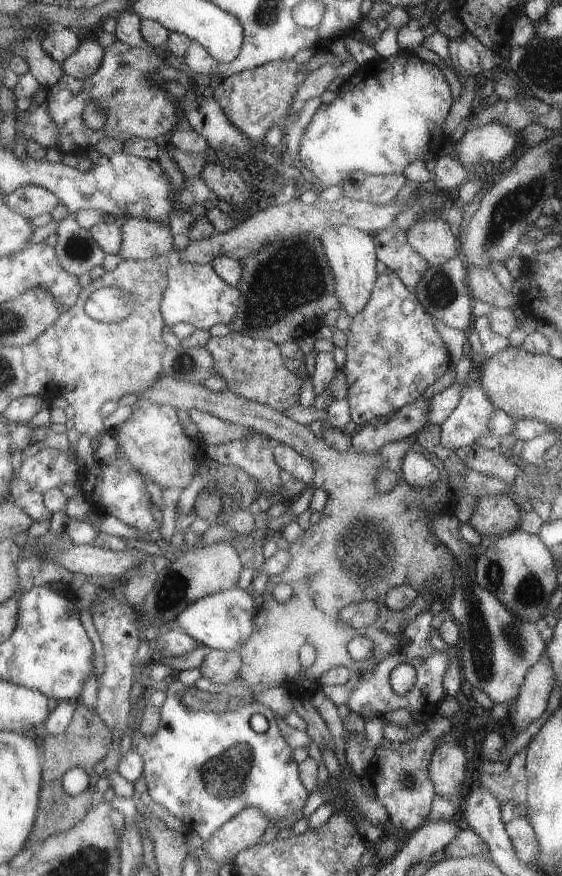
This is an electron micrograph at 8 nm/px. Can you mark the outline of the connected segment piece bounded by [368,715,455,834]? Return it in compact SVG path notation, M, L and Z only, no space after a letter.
M441 715L434 717L423 734L415 736L409 742L394 743L385 739L377 748L368 769L369 779L376 789L376 797L383 802L390 814L391 826L398 831L412 834L423 825L432 811L436 792L430 778L430 762L440 738L455 728L452 718Z

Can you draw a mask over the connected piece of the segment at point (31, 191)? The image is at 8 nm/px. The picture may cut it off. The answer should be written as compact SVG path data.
M35 184L21 186L19 190L15 190L15 194L6 196L6 201L11 210L28 219L53 214L55 208L61 204L57 194Z

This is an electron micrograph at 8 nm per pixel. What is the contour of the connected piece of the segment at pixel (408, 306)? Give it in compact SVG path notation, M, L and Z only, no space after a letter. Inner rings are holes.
M388 268L378 276L370 304L352 318L347 334L346 362L348 399L352 421L358 428L373 425L421 398L451 363L433 317L419 302L417 292Z

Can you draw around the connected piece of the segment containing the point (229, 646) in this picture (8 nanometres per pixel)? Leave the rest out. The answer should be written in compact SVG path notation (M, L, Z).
M238 587L207 595L205 598L197 600L197 602L189 604L189 606L175 618L171 626L179 628L182 632L185 632L185 634L189 634L191 638L195 638L201 645L207 645L211 649L238 651L239 648L249 640L251 632L255 630L253 620L258 610L256 610L257 606L251 595L251 589L241 589Z

